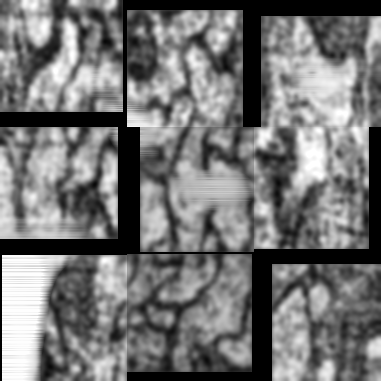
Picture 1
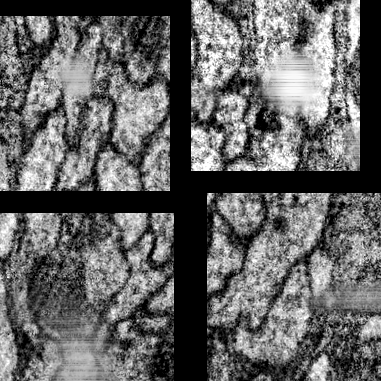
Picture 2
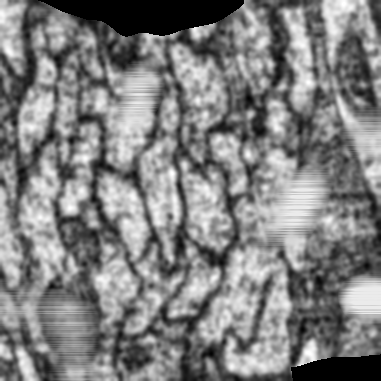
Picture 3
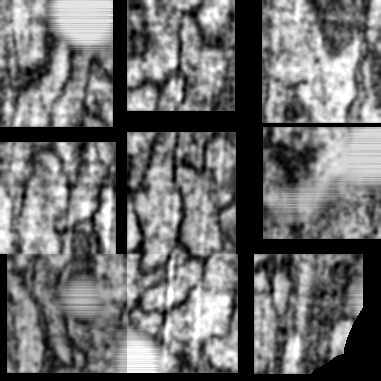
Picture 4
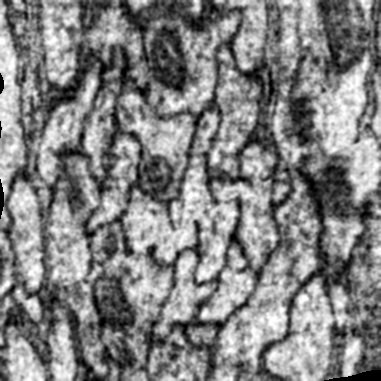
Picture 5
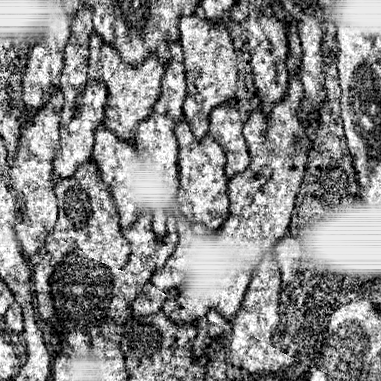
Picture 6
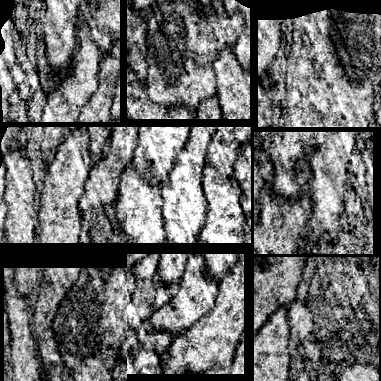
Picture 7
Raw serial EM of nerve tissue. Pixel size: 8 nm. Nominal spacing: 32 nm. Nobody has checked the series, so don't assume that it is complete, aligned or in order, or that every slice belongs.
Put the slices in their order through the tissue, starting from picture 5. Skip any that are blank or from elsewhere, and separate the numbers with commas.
5, 4, 1, 7, 2, 3, 6

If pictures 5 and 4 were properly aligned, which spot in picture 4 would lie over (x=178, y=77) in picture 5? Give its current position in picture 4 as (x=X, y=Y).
(x=142, y=50)

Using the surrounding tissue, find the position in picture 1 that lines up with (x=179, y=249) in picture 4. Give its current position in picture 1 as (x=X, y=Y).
(x=209, y=241)

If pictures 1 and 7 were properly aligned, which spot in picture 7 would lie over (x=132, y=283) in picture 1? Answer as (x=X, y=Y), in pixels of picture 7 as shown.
(x=127, y=307)

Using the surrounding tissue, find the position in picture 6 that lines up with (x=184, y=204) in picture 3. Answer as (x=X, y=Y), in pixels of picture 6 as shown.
(x=181, y=180)

